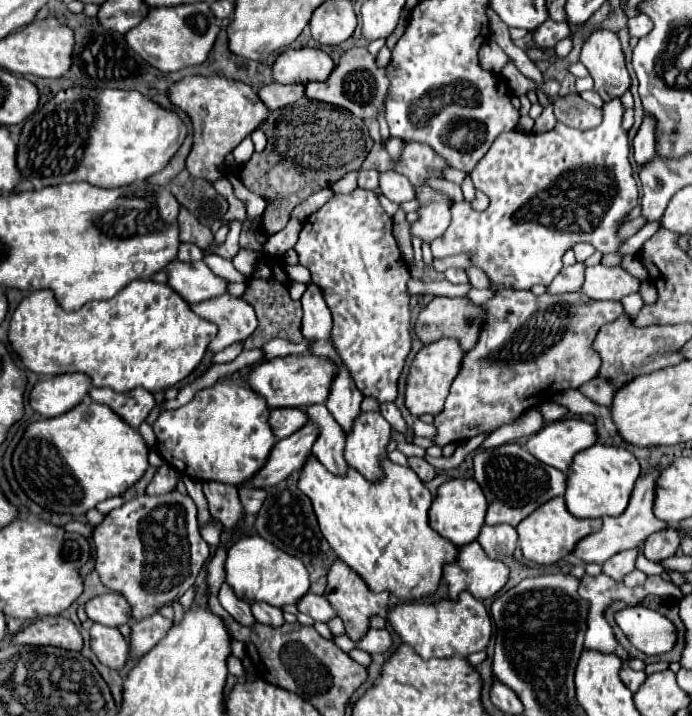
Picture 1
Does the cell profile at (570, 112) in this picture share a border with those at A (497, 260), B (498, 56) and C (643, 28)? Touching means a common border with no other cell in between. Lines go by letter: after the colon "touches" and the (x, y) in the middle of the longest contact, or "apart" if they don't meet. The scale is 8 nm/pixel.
A: touches (583, 130)
B: apart
C: apart

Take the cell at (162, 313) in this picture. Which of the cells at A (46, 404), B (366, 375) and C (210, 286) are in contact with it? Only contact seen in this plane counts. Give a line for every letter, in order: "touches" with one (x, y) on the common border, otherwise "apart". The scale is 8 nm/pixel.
A: touches (71, 372)
B: apart
C: touches (178, 293)

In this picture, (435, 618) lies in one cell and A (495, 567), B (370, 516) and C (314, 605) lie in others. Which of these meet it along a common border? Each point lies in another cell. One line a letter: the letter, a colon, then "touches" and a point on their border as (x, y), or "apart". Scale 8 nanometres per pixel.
A: touches (466, 592)
B: touches (412, 601)
C: apart

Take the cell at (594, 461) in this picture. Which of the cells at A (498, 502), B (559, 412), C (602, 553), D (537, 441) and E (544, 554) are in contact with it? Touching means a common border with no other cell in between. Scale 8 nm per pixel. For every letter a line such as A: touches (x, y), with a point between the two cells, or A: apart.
A: touches (564, 484)
B: apart
C: touches (627, 504)
D: touches (576, 453)
E: touches (574, 515)

